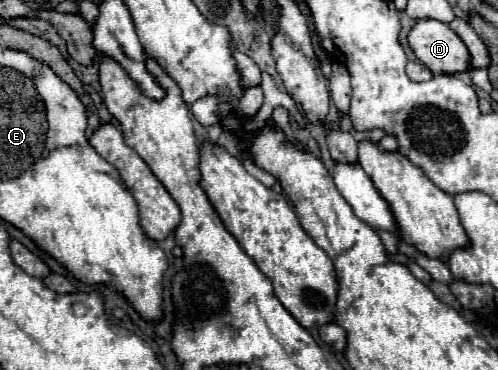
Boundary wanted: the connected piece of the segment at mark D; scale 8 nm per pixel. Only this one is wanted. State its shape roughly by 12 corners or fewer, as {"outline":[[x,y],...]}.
{"outline":[[417,21],[409,45],[433,75],[471,69],[469,49],[441,21]]}

